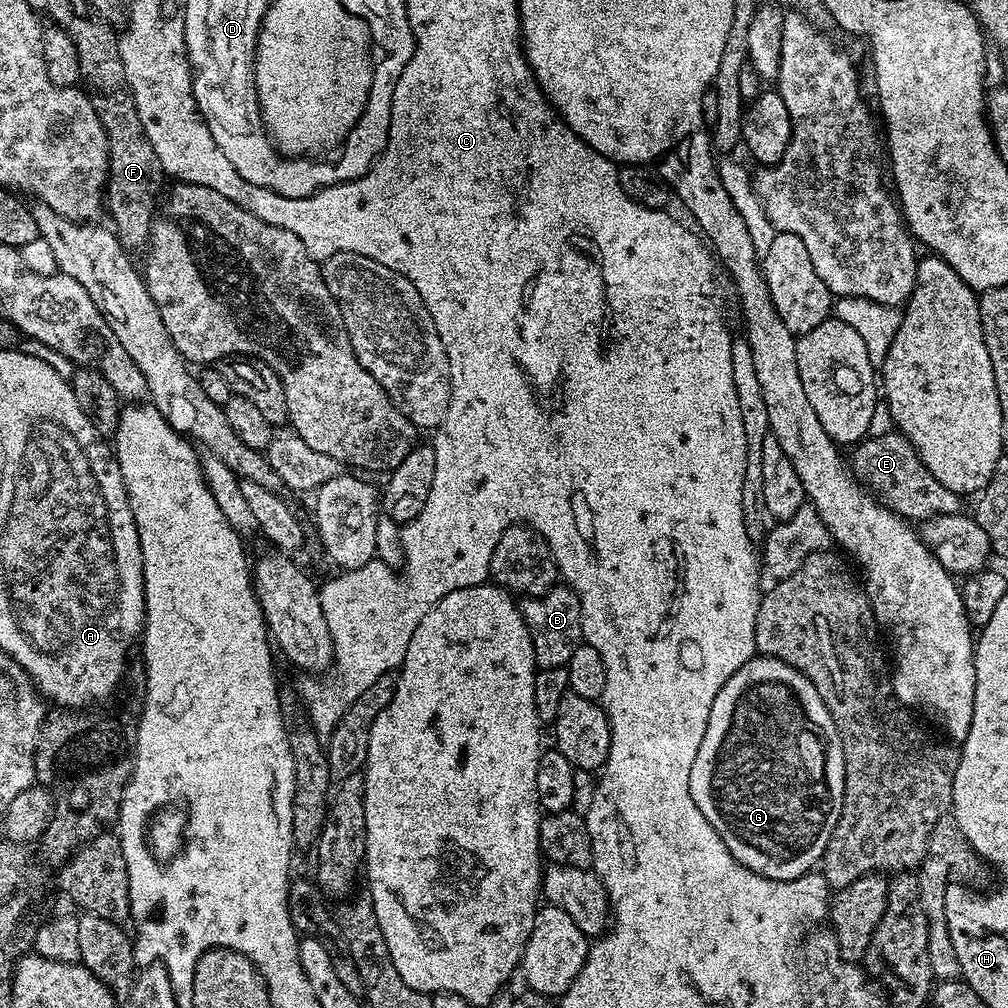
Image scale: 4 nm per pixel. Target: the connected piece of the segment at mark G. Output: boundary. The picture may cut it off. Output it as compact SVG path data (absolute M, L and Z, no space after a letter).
M757 655L755 658L746 661L746 663L729 678L726 682L726 686L722 686L722 690L718 690L718 698L714 698L714 706L710 706L710 722L706 722L706 734L702 738L702 746L698 746L698 755L694 757L694 766L690 766L690 798L694 798L694 806L698 806L698 810L702 810L702 814L706 814L706 822L710 822L710 826L714 826L714 830L718 830L718 834L722 838L722 842L726 842L730 854L734 854L734 858L738 858L738 862L742 862L742 866L746 866L750 870L754 870L759 876L765 876L771 880L797 880L799 876L805 876L807 872L813 871L813 869L821 863L826 846L830 842L830 834L834 834L834 826L840 817L843 797L844 751L842 750L842 742L840 741L838 730L834 726L834 718L830 714L830 710L826 710L826 702L822 702L818 690L814 690L812 683L810 683L801 672L794 670L786 662L761 655Z

